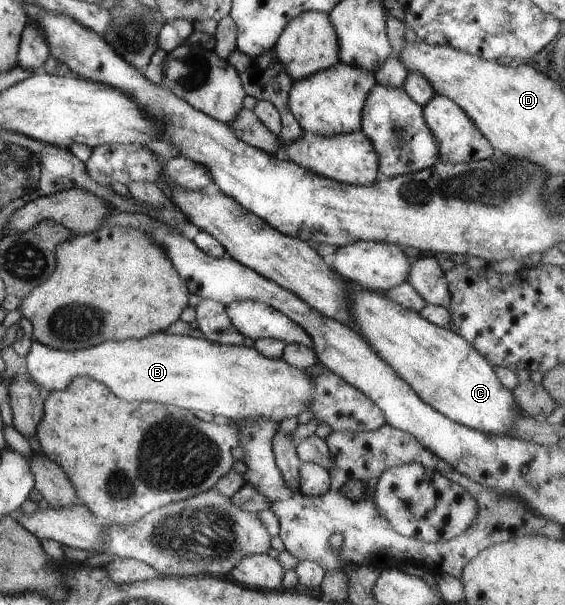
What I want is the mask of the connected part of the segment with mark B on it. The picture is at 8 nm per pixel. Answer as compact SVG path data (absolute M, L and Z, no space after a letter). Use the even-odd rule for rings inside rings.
M166 331L148 335L142 341L108 341L98 347L75 351L51 349L34 341L25 356L26 368L23 372L34 381L34 385L38 385L44 397L52 391L68 389L70 381L74 381L76 377L90 375L93 381L104 383L116 397L124 401L164 403L192 413L204 411L214 416L222 415L230 424L236 425L246 419L258 417L270 417L276 423L281 423L286 417L298 417L308 409L308 401L314 393L309 369L296 369L283 359L264 357L256 349L243 345L218 345L206 339L195 339L190 335L170 335Z

